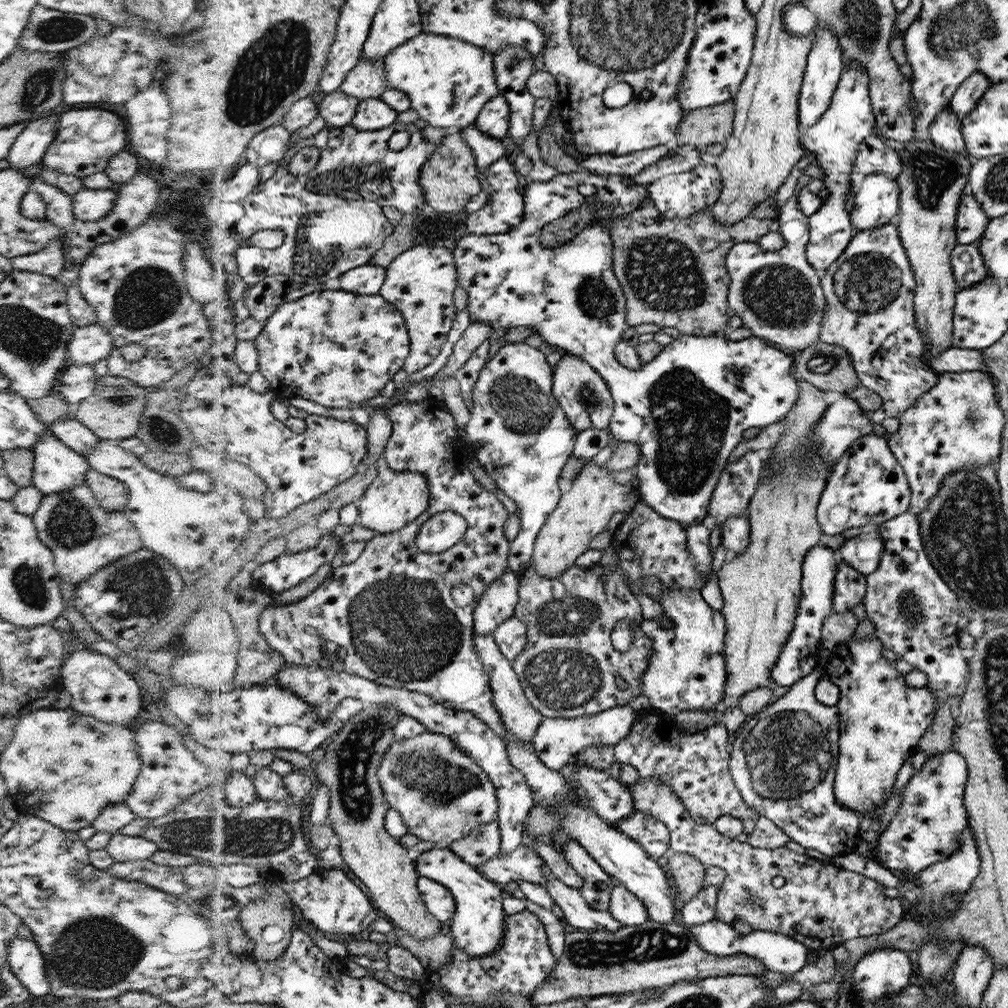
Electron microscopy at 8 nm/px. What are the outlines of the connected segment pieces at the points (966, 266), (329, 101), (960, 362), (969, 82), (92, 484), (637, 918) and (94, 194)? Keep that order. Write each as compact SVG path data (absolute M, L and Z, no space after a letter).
M958 244L952 252L952 265L954 278L961 289L978 286L984 280L991 278L978 245Z
M342 90L327 95L321 102L321 116L332 126L348 126L353 124L362 100L350 96Z
M951 347L930 360L931 368L939 373L986 371L981 350Z
M980 71L972 74L972 77L962 82L949 102L953 113L960 116L960 118L966 116L981 100L990 85L990 80L986 79Z
M92 468L86 475L86 482L94 499L106 511L123 511L130 500L126 484Z
M616 884L612 890L608 912L624 926L643 925L650 920L645 903L620 884Z
M83 185L83 188L71 197L76 219L98 222L113 210L117 194L109 188L94 190Z

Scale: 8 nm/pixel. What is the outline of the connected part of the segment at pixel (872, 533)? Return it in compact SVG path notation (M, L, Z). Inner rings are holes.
M871 527L844 542L839 549L842 559L862 574L872 574L881 564L885 542L877 527Z

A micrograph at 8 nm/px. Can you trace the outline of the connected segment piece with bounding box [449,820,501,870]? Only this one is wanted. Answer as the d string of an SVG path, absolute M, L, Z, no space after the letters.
M497 820L470 830L470 834L453 842L450 849L455 850L467 863L481 870L481 866L499 854L500 829Z

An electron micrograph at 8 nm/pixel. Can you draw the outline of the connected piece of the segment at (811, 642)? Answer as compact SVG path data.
M814 546L805 558L801 577L801 612L794 621L794 629L788 642L782 647L772 668L772 679L778 686L788 688L813 672L818 660L818 628L822 634L822 624L825 624L826 618L832 614L837 569L837 558L834 558L830 547Z

